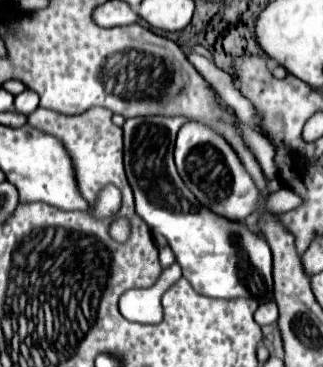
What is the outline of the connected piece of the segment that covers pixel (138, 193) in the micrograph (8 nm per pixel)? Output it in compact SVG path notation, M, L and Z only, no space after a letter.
M136 116L124 122L124 168L128 182L134 190L136 212L150 226L154 234L166 236L170 248L182 266L184 278L192 288L208 298L252 298L264 304L274 298L272 294L272 252L262 236L246 228L242 222L232 222L222 216L214 216L210 210L196 202L194 194L178 178L176 166L172 166L172 148L178 130L188 122L186 116Z

